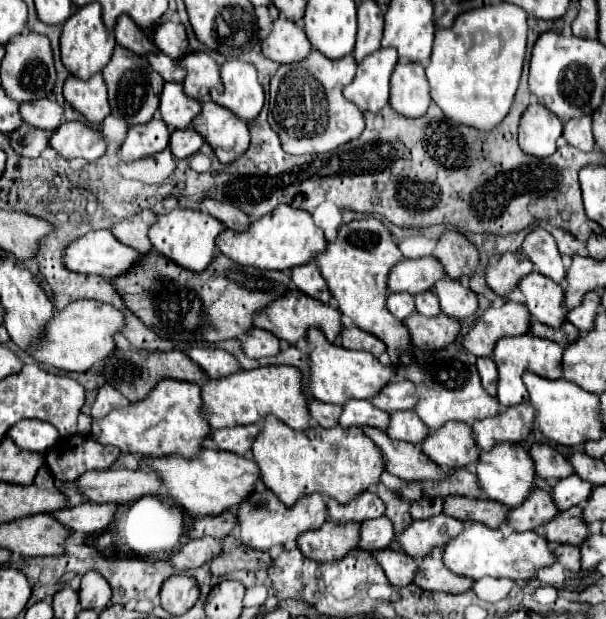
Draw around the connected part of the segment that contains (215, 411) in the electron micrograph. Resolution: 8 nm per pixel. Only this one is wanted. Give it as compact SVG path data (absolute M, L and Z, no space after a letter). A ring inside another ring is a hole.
M266 366L256 370L240 370L220 380L208 380L202 386L202 400L204 414L214 430L242 424L258 424L264 422L268 414L284 420L284 424L288 424L290 428L310 428L308 400L302 390L302 372L296 366Z

